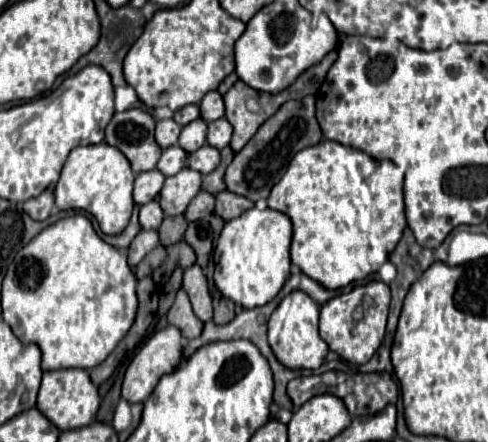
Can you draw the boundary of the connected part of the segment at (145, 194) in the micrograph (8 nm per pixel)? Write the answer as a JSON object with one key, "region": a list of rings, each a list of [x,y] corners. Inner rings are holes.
{"region":[[[149,170],[143,172],[135,178],[135,190],[133,190],[133,202],[137,206],[143,206],[151,200],[155,200],[155,196],[159,194],[161,186],[165,182],[165,176],[159,174],[159,170]]]}

